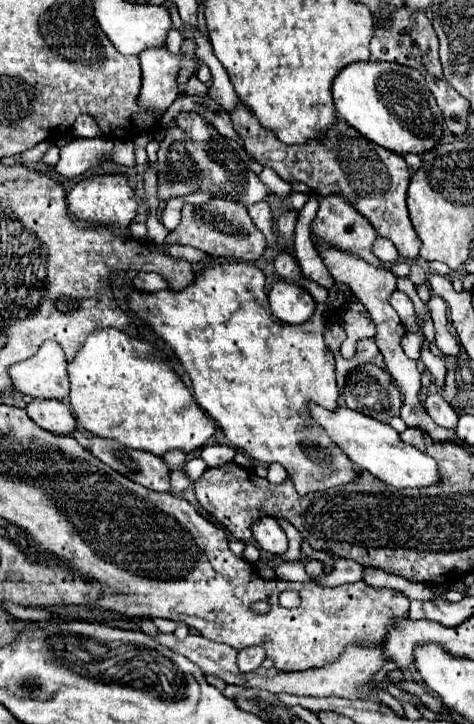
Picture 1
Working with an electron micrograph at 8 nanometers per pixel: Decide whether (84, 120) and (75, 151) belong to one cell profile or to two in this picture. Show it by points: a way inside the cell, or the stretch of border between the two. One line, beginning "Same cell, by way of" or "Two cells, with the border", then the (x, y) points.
Two cells, with the border (75, 137), (82, 137), (83, 139), (94, 139), (104, 136)

